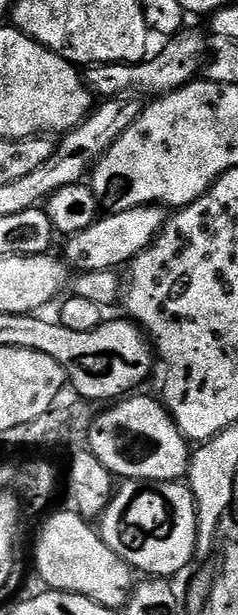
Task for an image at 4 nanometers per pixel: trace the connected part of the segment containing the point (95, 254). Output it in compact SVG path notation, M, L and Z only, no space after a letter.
M146 204L142 208L133 208L123 212L103 215L97 223L69 237L66 243L66 256L64 260L67 265L79 264L82 272L118 270L129 265L131 260L142 253L145 248L157 240L163 228L168 223L168 212L165 207L157 204Z

